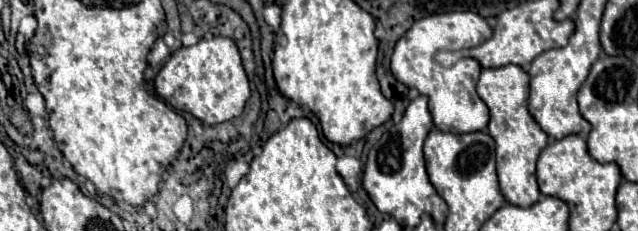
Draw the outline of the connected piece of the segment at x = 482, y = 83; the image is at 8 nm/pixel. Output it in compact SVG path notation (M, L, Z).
M518 65L482 69L476 91L490 109L488 135L492 135L496 143L496 171L498 171L500 191L506 203L518 207L530 207L540 199L536 183L536 159L540 151L548 145L548 135L536 125L536 121L526 109L528 75Z

